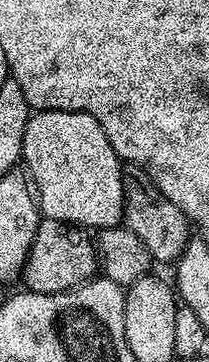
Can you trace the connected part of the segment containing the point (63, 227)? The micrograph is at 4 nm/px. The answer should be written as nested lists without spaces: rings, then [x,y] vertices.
[[[43,218],[38,224],[38,232],[32,241],[26,267],[22,271],[21,282],[25,290],[51,295],[61,291],[71,291],[82,283],[89,283],[99,270],[98,252],[93,238],[74,223]]]

